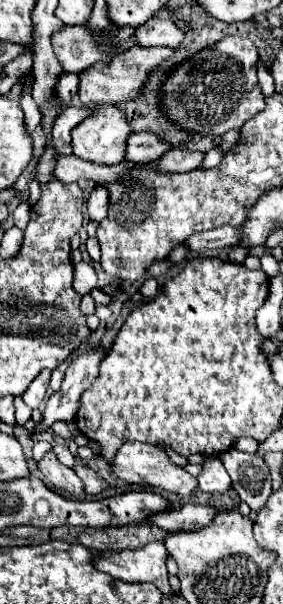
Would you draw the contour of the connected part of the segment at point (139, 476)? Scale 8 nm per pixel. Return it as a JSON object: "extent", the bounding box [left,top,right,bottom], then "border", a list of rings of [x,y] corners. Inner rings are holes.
{"extent":[112,443,198,497],"border":[[[128,443],[124,445],[114,461],[112,461],[112,475],[126,481],[126,483],[144,483],[144,485],[152,485],[152,487],[160,487],[164,491],[172,491],[180,497],[188,497],[196,487],[198,487],[198,481],[196,477],[192,477],[190,473],[186,473],[182,467],[174,465],[168,455],[156,447],[156,445],[140,445],[140,443]]]}

